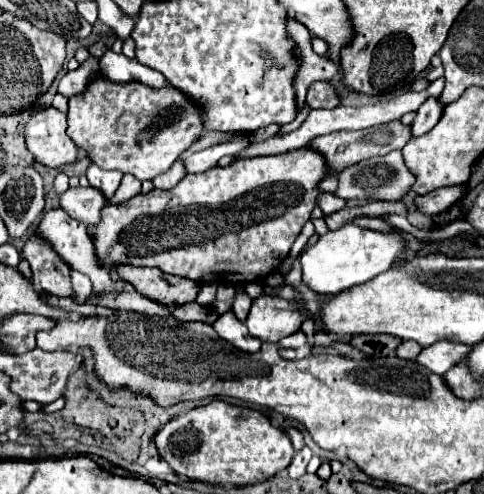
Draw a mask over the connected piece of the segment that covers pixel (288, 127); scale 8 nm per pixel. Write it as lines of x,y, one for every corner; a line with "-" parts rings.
305,101
305,103
303,103
303,107
301,107
301,111
297,113
296,118
292,122
282,125
280,127
279,134
291,132
293,130
296,130
298,127
300,127
303,121
307,119
309,111
311,111
311,107
309,107
309,105
307,105
307,101

